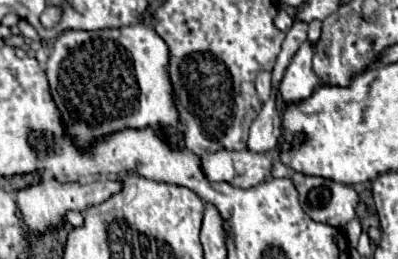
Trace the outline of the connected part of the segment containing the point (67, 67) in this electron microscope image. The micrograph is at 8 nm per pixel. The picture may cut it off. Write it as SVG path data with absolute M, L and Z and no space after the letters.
M146 23L126 25L118 29L100 29L100 31L64 31L50 53L46 63L46 75L50 81L52 97L62 113L62 121L72 135L74 143L84 149L94 137L112 133L114 129L124 127L154 127L160 129L172 145L184 147L182 131L184 125L178 121L178 113L172 103L170 79L166 77L168 49L162 37L150 29Z

